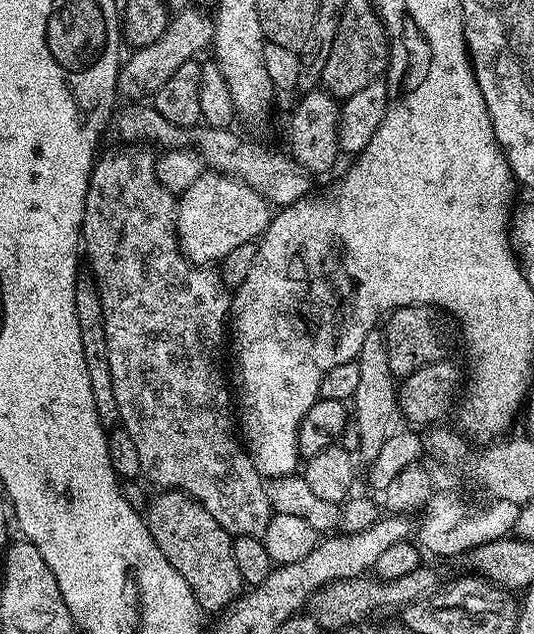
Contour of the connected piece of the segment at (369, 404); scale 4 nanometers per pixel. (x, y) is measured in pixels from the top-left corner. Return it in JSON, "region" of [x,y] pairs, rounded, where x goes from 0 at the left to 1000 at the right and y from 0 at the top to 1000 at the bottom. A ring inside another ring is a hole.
{"region":[[[699,517],[691,528],[684,528],[684,541],[669,546],[669,568],[676,585],[669,590],[669,617],[661,628],[661,677],[674,694],[670,719],[680,719],[684,729],[697,730],[706,724],[713,705],[721,705],[721,699],[736,686],[732,664],[745,666],[751,658],[743,598],[736,585],[728,585],[728,560],[715,517]]]}

